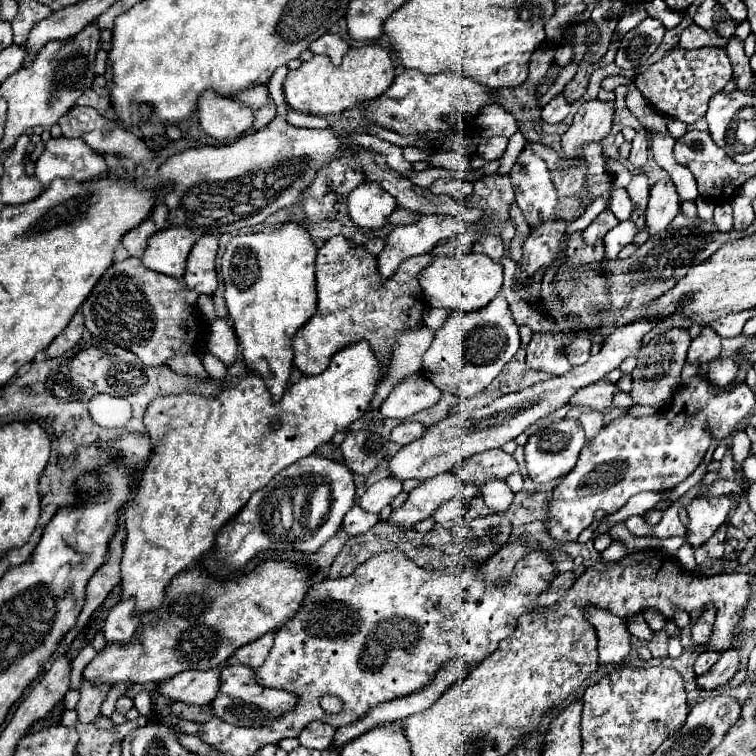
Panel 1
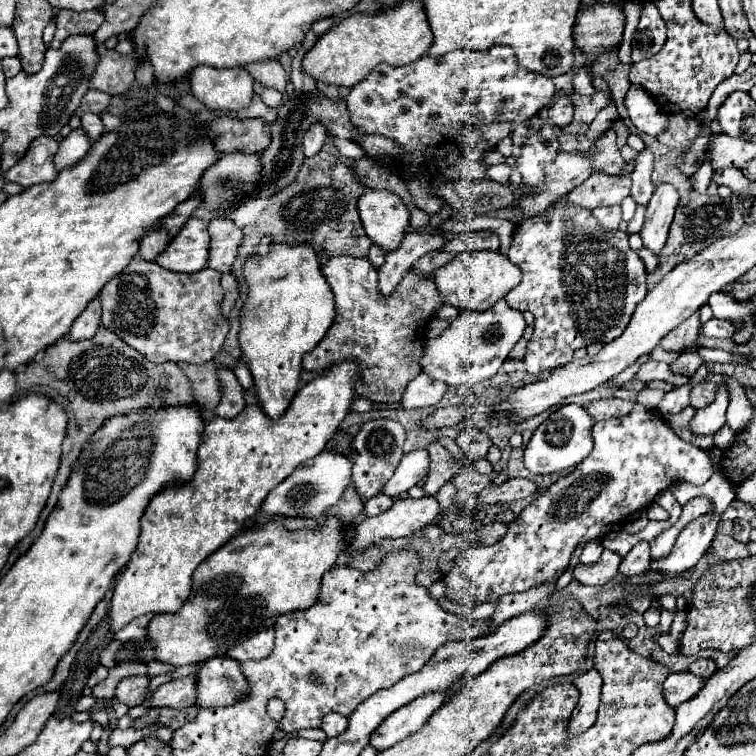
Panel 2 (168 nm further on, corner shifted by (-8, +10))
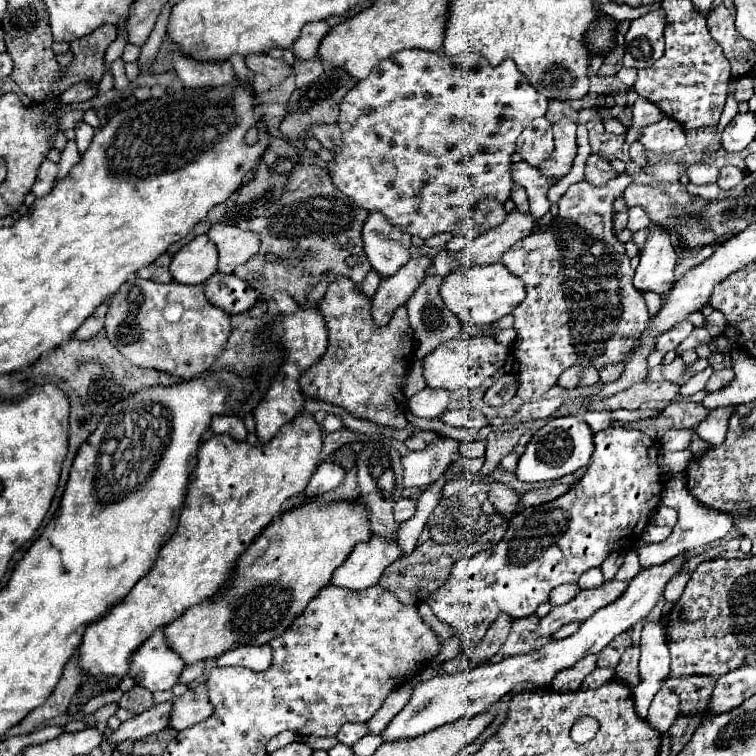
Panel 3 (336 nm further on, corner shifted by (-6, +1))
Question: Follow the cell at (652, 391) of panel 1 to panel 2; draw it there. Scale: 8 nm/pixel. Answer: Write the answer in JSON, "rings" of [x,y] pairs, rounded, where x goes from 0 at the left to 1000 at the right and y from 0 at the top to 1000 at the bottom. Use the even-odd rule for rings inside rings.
{"rings":[[[918,414],[915,419],[910,419],[905,427],[899,427],[892,438],[886,438],[876,451],[873,456],[878,462],[886,462],[886,464],[899,464],[905,459],[913,459],[918,456],[921,446],[923,446],[923,438],[926,438],[926,417]]]}

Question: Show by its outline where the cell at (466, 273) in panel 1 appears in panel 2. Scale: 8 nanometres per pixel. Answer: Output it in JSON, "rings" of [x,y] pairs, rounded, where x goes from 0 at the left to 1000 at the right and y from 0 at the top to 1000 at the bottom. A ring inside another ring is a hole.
{"rings":[[[630,332],[603,337],[574,364],[574,374],[582,385],[585,401],[619,411],[646,411],[659,396],[669,393],[669,388],[677,385],[688,372],[690,358],[669,337],[659,332]]]}

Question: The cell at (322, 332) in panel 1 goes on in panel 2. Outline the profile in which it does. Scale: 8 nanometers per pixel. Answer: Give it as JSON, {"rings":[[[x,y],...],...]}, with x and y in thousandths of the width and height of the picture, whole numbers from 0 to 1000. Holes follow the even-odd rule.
{"rings":[[[460,337],[434,343],[431,351],[426,351],[426,361],[442,388],[444,419],[431,446],[402,472],[399,485],[405,491],[426,491],[442,480],[468,478],[476,491],[468,517],[495,533],[526,536],[540,504],[556,493],[553,478],[563,451],[563,433],[585,406],[574,372],[556,369],[542,358],[516,393],[505,393],[500,382],[500,358],[492,348]]]}

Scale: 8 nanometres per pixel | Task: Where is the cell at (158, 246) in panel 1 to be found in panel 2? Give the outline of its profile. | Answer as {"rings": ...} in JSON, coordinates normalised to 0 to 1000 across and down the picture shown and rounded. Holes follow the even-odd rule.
{"rings":[[[251,287],[206,345],[222,358],[262,361],[275,353],[275,324],[275,292]]]}

